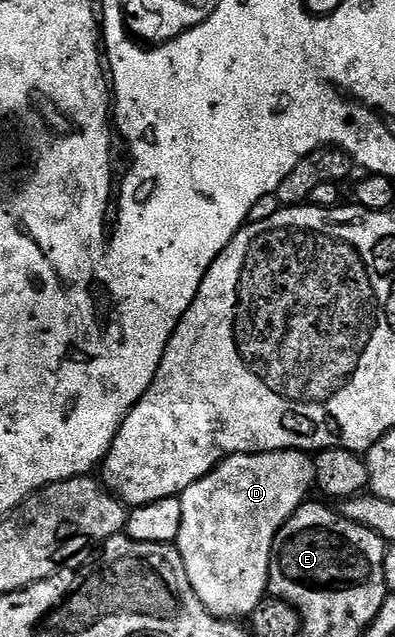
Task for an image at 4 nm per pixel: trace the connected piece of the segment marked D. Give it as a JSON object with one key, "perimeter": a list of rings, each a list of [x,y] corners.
{"perimeter":[[[270,451],[256,455],[230,455],[201,481],[193,481],[181,496],[183,524],[177,540],[179,558],[189,573],[189,585],[201,597],[201,605],[222,619],[246,620],[268,594],[271,550],[277,533],[292,513],[308,502],[311,486],[317,483],[314,458],[306,451]]]}

